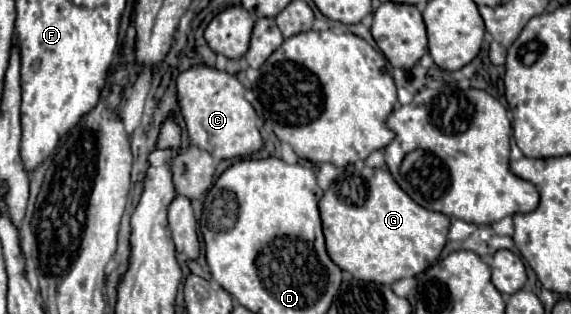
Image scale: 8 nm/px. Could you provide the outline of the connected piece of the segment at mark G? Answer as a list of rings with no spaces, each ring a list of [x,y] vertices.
[[[359,163],[355,165],[349,181],[351,181],[351,193],[347,197],[341,195],[341,185],[333,183],[331,189],[325,191],[323,199],[319,201],[325,245],[335,265],[339,265],[343,271],[349,271],[355,279],[391,285],[399,279],[419,275],[441,255],[451,225],[447,215],[417,205],[385,169],[371,169]]]

